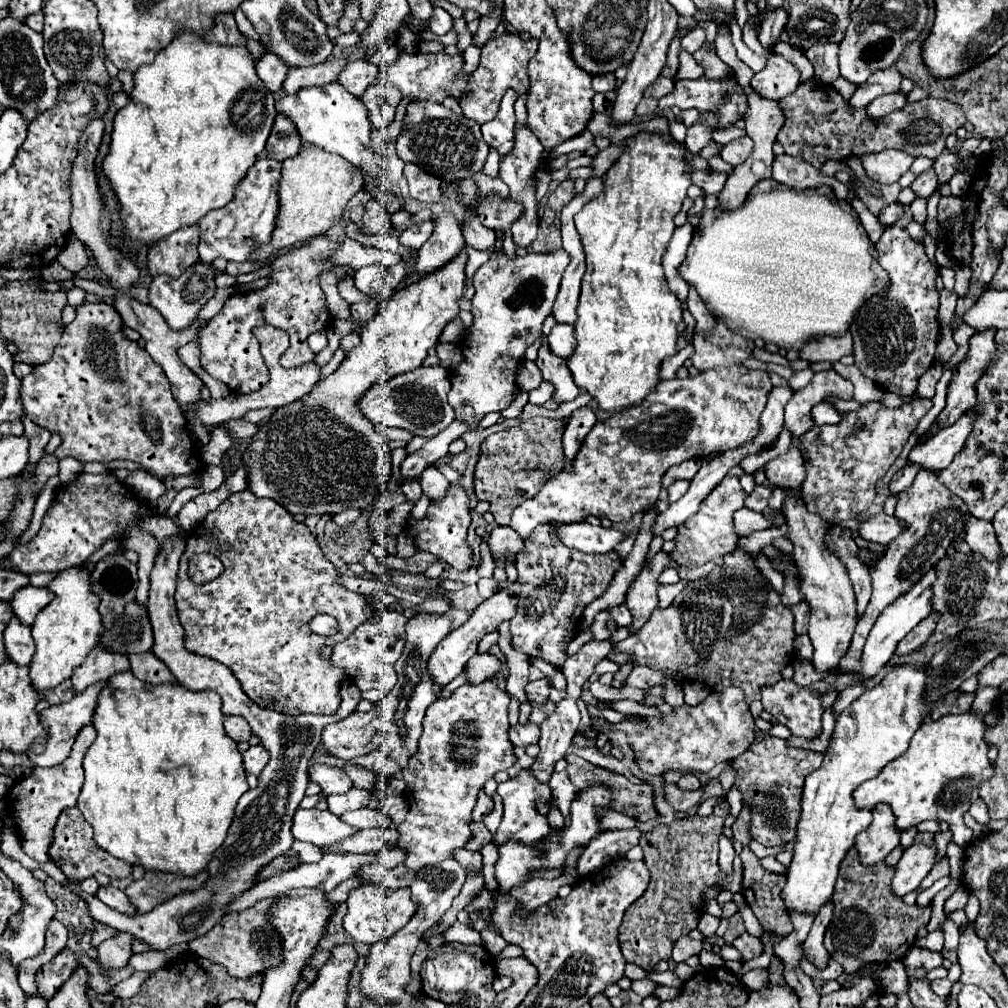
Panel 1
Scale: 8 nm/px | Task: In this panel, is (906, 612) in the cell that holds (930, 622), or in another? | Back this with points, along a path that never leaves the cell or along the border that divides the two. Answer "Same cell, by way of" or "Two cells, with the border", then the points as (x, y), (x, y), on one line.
Two cells, with the border (895, 653), (897, 645), (918, 624), (920, 624), (922, 620), (925, 620), (931, 613)

